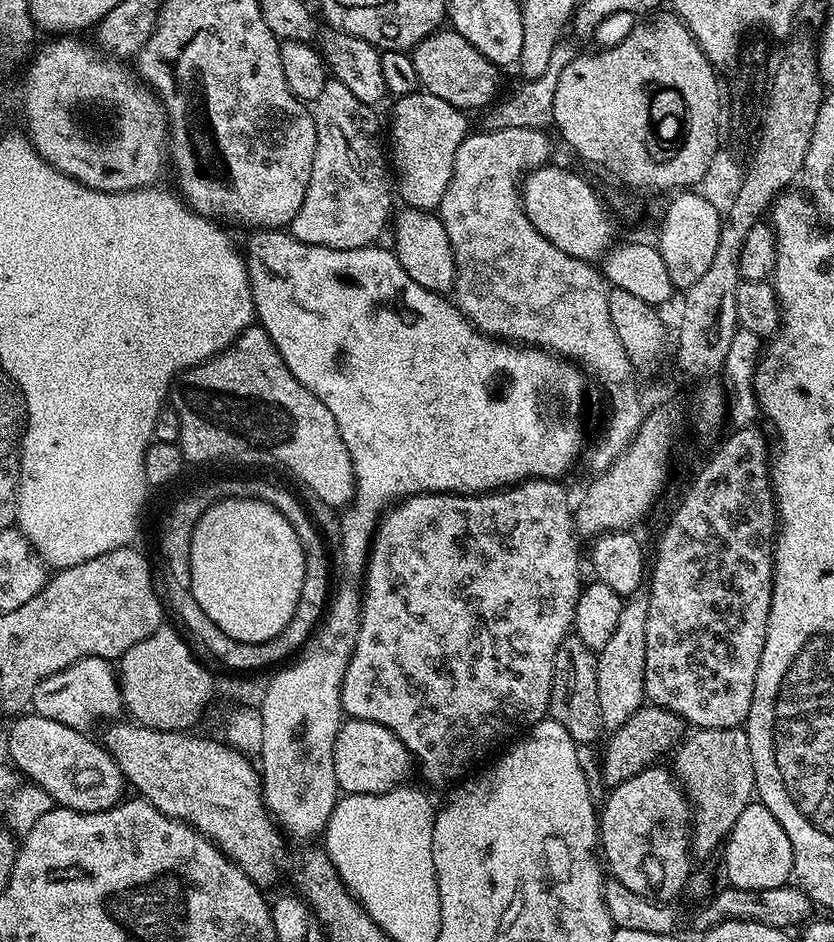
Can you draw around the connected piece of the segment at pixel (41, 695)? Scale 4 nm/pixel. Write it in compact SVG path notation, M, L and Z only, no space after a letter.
M97 656L74 662L66 670L58 670L58 674L50 674L50 678L38 682L30 708L37 716L54 718L54 722L81 730L91 729L96 716L101 716L104 722L115 721L119 717L116 715L125 711L117 669Z

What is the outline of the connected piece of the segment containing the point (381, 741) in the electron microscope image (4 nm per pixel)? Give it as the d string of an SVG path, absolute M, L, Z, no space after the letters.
M345 719L334 742L334 778L341 793L382 794L399 788L414 776L414 758L386 726L378 722Z

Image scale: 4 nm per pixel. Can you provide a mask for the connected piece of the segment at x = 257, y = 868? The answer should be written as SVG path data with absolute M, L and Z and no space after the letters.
M112 722L107 725L108 728L102 735L102 743L106 751L112 755L114 762L122 770L125 781L129 785L132 784L137 788L139 795L155 806L158 810L162 810L162 814L166 814L175 820L181 820L184 824L191 824L193 828L197 828L205 838L211 840L213 844L217 844L229 860L235 860L241 870L250 877L258 886L264 884L272 884L280 876L280 867L284 864L284 843L285 837L282 835L279 827L274 823L271 816L268 815L268 808L264 805L264 797L260 786L260 772L257 765L252 764L245 753L238 751L237 748L231 748L223 739L207 740L204 736L192 736L196 734L185 734L184 732L155 732L153 728L141 728L135 722L127 722L128 724L120 724L121 722Z

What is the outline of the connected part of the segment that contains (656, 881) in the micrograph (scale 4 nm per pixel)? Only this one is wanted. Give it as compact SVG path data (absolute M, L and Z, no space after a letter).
M661 766L643 768L641 772L634 774L626 782L615 785L615 787L609 791L612 793L609 794L608 801L605 802L604 808L602 804L602 807L598 812L598 844L602 849L602 856L604 848L605 857L603 856L603 859L606 861L606 864L606 859L608 859L608 864L610 867L612 867L611 875L615 877L615 879L620 880L626 886L630 886L630 890L634 890L638 894L647 896L649 900L655 900L657 902L668 902L673 899L671 896L676 896L679 894L679 892L683 893L685 891L688 878L694 871L692 860L690 857L688 857L688 848L690 852L690 829L694 824L694 808L690 803L680 781L676 779L675 775L673 775L669 769L667 772L666 769L660 767Z

